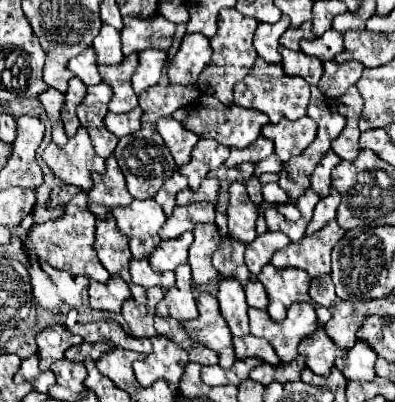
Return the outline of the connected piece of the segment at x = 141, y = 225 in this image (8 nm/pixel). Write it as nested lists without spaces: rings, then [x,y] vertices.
[[[134,199],[126,207],[114,207],[112,215],[118,223],[118,229],[128,235],[130,251],[136,259],[148,257],[160,243],[158,229],[164,225],[166,215],[154,199]]]

